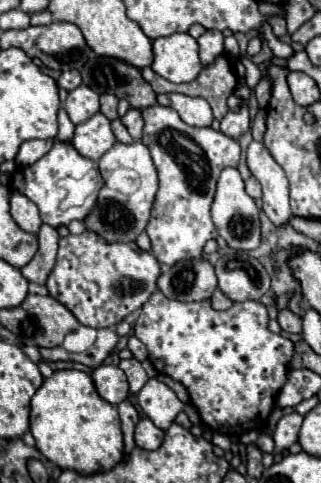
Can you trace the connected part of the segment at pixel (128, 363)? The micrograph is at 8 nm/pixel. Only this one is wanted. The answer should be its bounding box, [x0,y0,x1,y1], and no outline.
[120,358,148,396]

